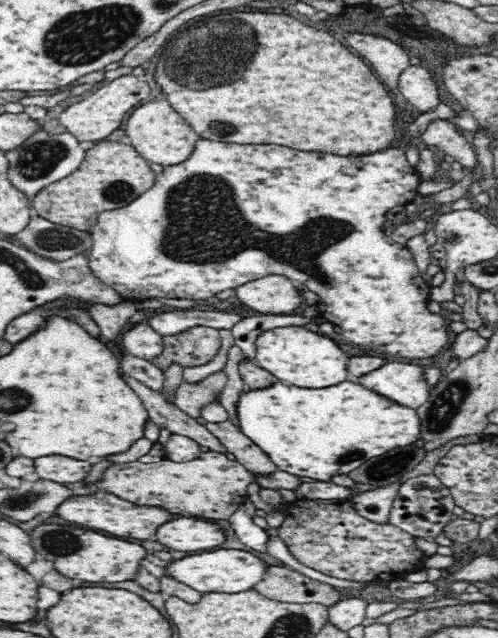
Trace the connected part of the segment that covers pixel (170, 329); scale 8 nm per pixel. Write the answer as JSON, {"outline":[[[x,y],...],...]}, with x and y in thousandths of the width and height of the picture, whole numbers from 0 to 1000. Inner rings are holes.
{"outline":[[[329,484],[301,494],[295,506],[321,525],[355,525],[380,514],[414,511],[428,516],[466,514],[486,502],[478,492],[452,487],[406,487],[396,484]]]}

